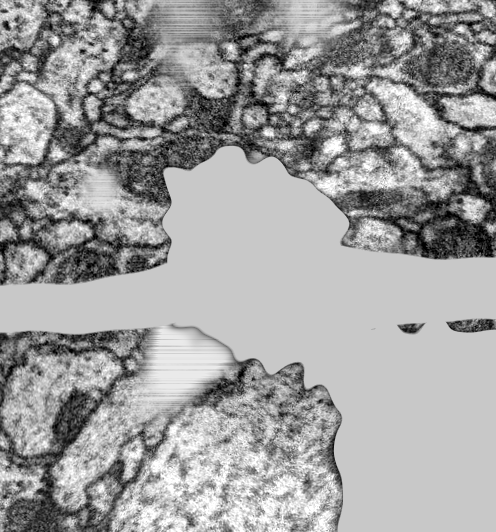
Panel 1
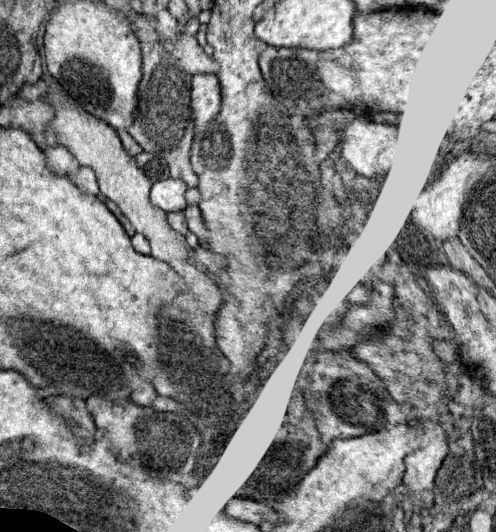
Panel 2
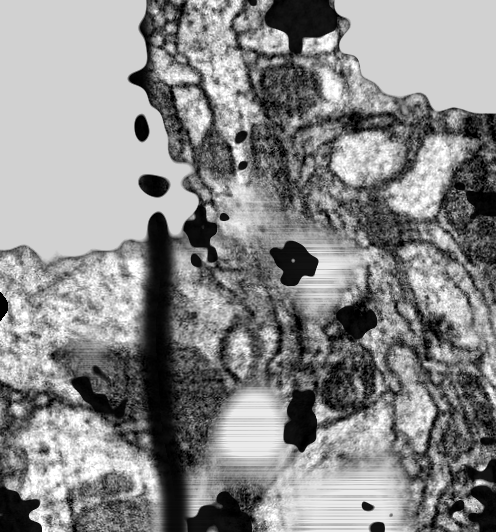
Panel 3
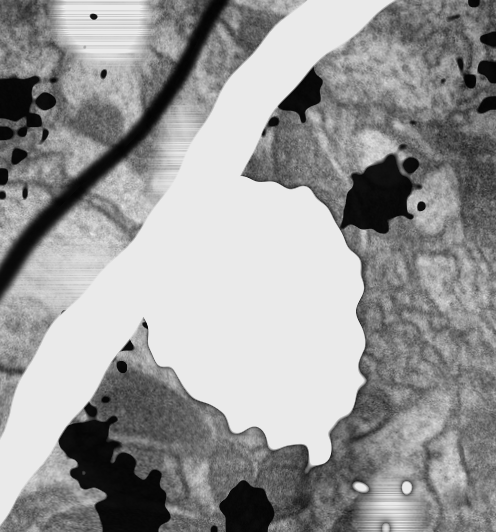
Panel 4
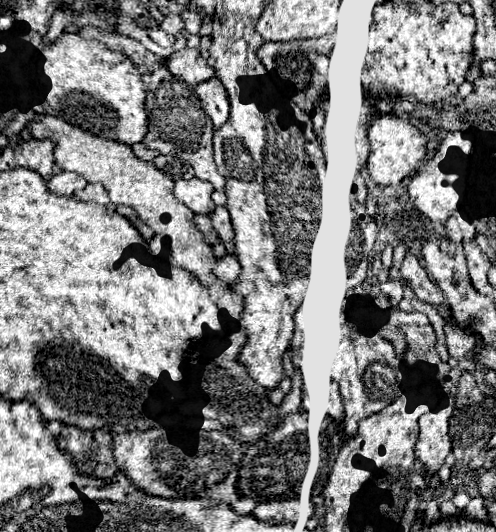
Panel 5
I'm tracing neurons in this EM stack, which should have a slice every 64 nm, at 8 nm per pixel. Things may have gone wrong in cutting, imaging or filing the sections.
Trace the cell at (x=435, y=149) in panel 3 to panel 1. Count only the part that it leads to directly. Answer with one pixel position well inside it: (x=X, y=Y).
(x=213, y=77)

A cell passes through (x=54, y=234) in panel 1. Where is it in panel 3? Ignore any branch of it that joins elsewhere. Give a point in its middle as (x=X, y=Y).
(x=194, y=110)

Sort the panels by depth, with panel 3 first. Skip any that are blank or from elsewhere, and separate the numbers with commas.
3, 2, 5, 4, 1

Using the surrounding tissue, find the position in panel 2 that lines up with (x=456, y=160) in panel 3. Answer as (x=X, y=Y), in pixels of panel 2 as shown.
(x=481, y=179)

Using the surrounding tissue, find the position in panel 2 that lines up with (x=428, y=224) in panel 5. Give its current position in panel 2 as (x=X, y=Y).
(x=423, y=242)

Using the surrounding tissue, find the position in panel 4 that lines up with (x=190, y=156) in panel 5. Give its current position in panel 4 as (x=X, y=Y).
(x=158, y=139)

